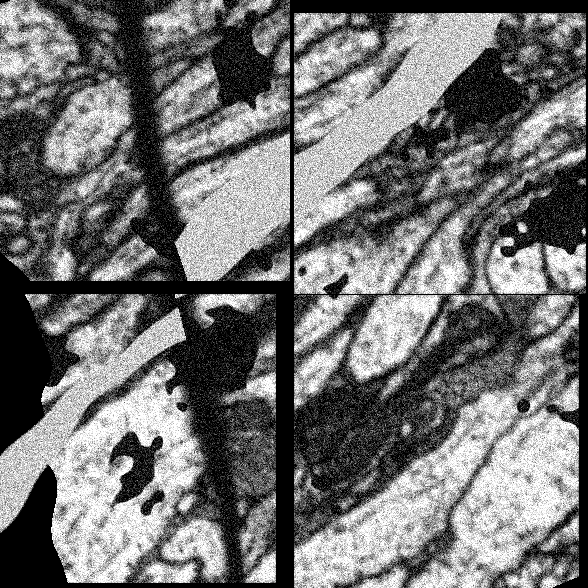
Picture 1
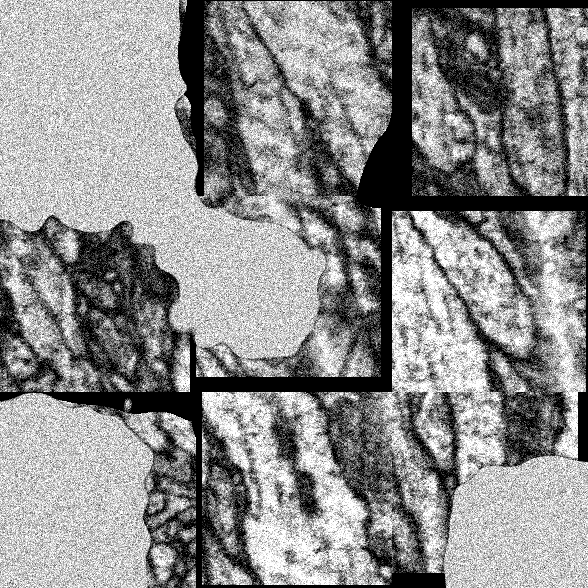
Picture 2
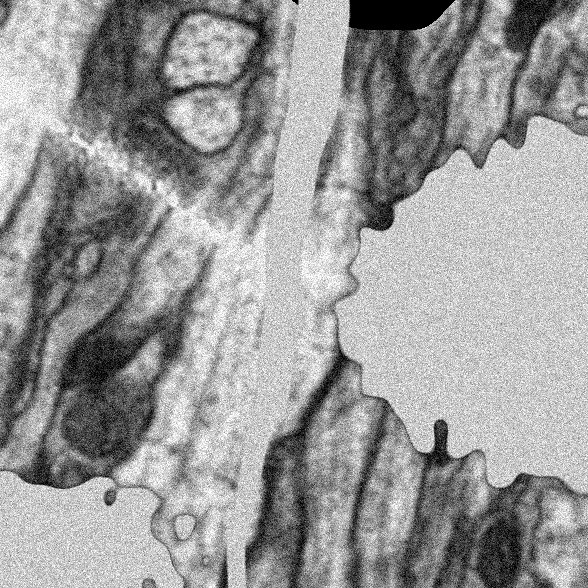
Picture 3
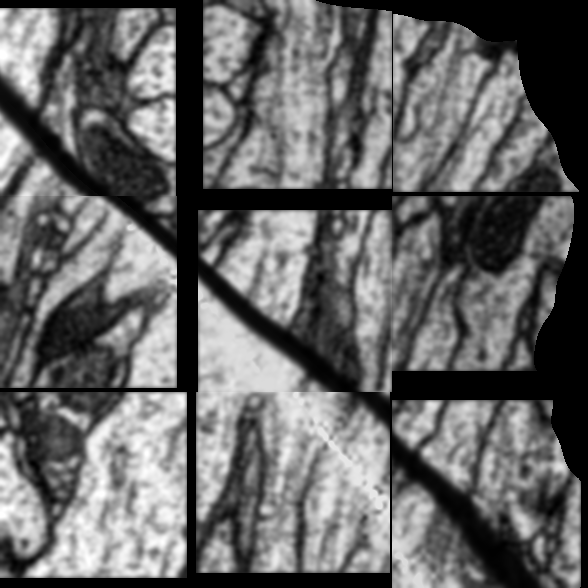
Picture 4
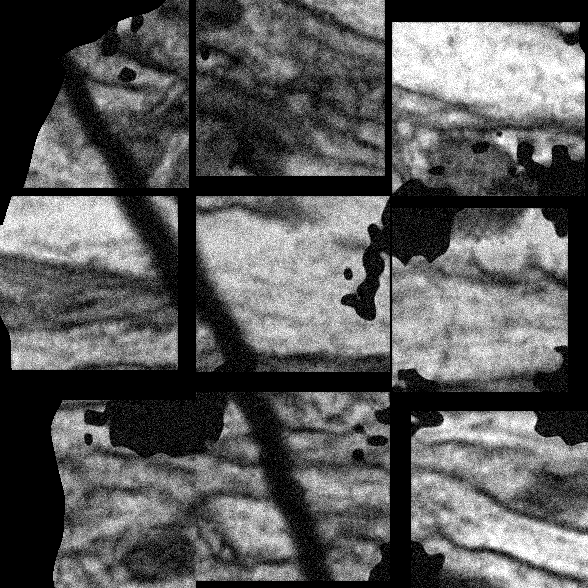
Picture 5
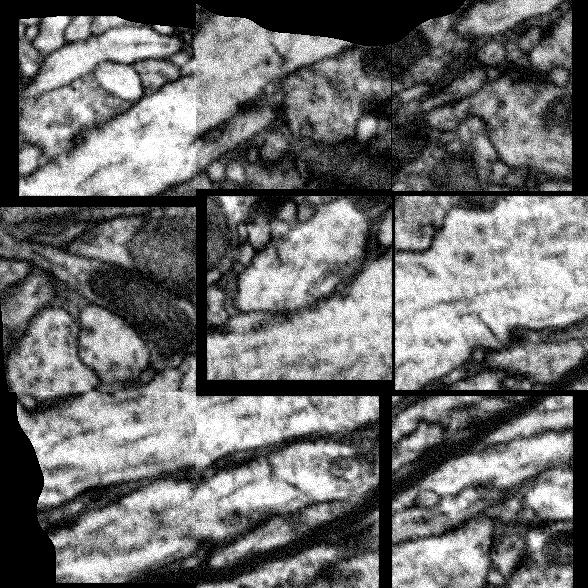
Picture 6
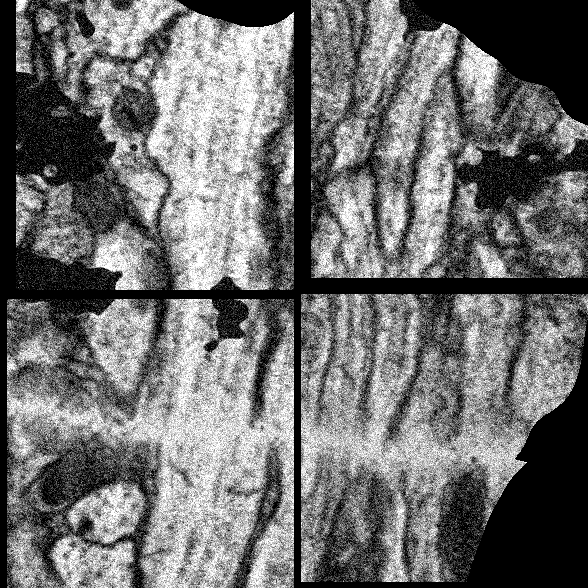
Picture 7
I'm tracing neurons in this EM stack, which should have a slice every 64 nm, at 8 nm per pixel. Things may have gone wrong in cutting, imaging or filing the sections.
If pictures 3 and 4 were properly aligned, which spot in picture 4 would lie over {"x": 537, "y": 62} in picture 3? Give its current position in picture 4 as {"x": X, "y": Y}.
{"x": 508, "y": 69}

